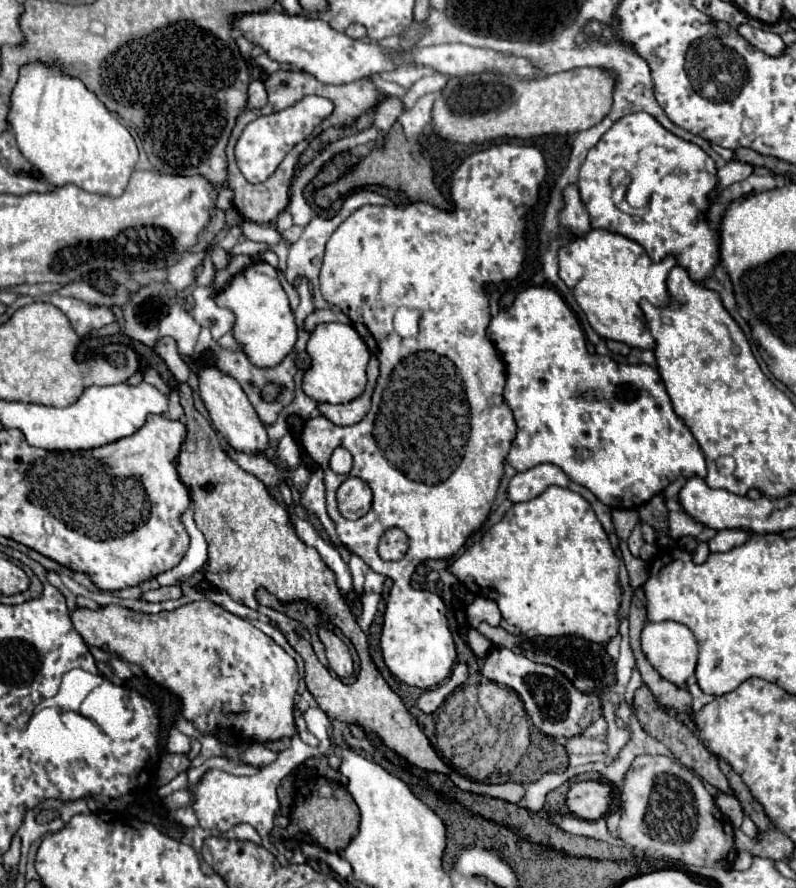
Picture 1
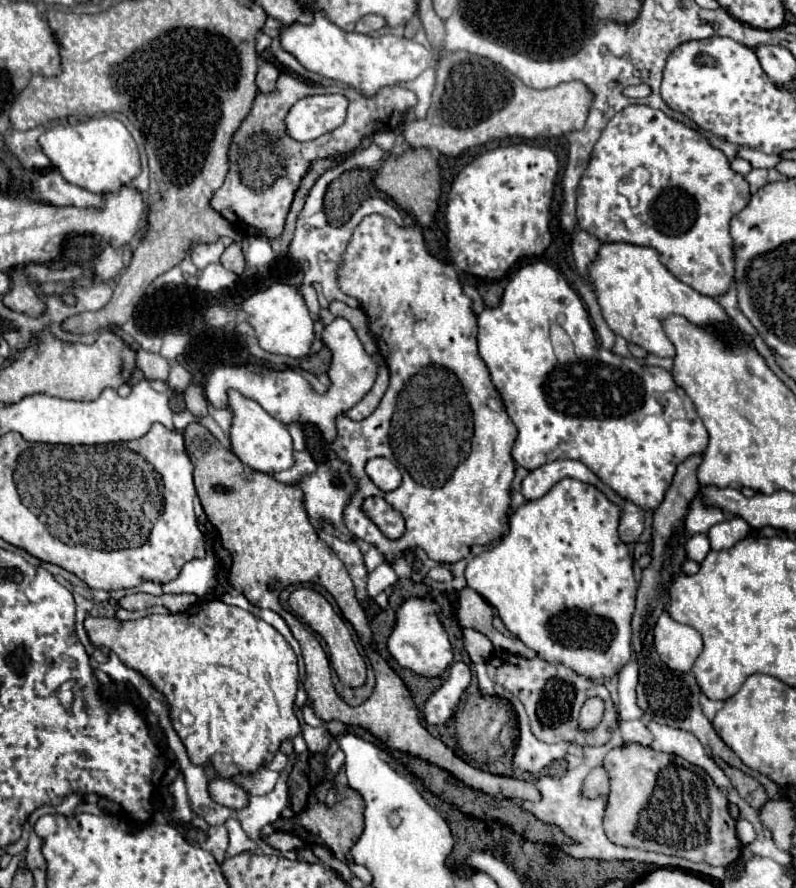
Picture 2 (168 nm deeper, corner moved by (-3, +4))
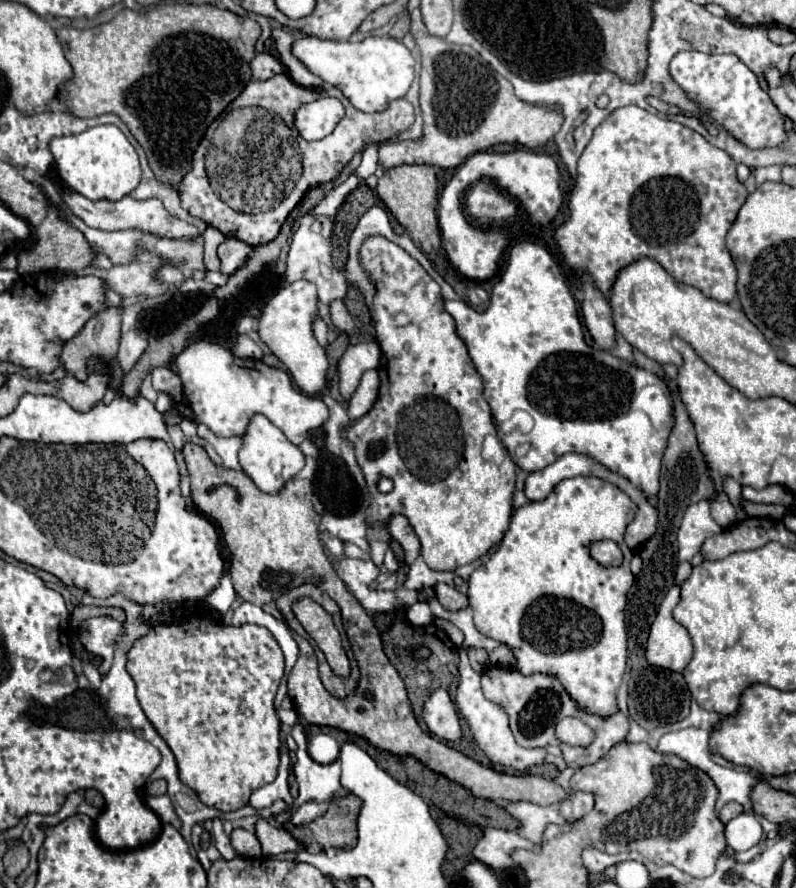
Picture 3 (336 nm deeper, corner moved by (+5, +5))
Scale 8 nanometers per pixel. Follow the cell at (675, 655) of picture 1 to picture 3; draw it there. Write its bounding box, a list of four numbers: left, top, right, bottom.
[645,586,693,672]

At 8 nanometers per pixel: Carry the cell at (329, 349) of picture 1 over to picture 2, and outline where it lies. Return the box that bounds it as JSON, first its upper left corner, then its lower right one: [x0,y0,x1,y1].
[205,317,377,441]

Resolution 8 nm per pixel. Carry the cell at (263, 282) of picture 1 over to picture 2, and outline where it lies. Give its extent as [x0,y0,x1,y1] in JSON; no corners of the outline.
[241,283,313,357]

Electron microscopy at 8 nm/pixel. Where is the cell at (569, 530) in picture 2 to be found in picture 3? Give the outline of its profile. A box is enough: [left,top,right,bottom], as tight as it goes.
[469,478,637,718]

